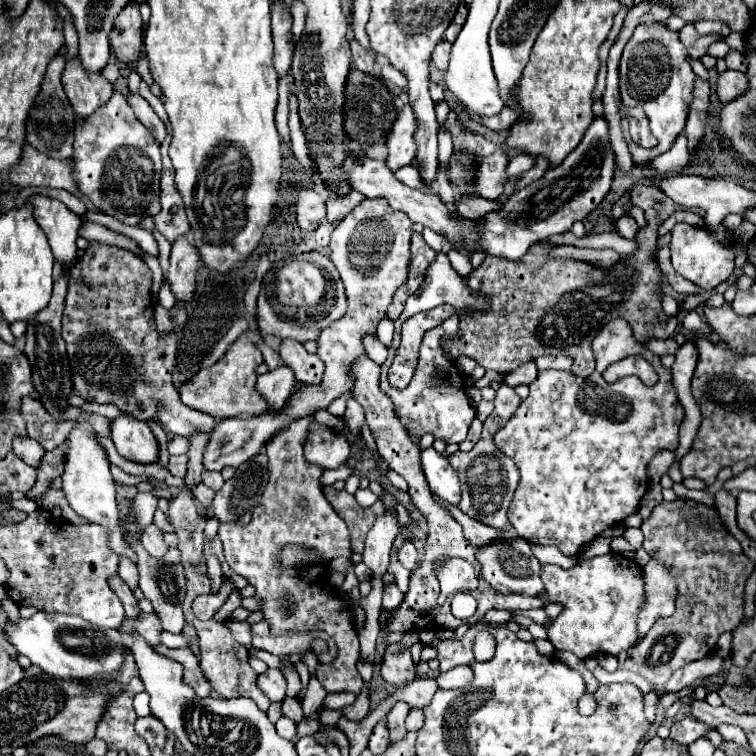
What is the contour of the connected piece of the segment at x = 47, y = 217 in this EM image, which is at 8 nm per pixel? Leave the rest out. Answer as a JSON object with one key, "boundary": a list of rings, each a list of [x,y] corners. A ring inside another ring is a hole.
{"boundary":[[[32,196],[30,200],[36,208],[34,220],[44,230],[52,254],[62,268],[62,276],[70,278],[70,270],[78,262],[76,240],[78,240],[78,230],[82,226],[80,216],[74,214],[60,200],[50,200],[44,196]]]}

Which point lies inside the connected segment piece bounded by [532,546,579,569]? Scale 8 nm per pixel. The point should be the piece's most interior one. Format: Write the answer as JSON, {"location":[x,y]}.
{"location":[546,555]}

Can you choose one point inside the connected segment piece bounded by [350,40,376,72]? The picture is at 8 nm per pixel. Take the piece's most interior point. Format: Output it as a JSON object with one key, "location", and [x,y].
{"location":[364,60]}

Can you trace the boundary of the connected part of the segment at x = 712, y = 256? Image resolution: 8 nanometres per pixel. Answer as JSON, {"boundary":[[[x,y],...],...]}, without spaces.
{"boundary":[[[676,224],[672,228],[670,252],[672,252],[672,266],[676,268],[676,272],[682,274],[684,278],[692,280],[694,284],[698,284],[702,290],[716,288],[720,282],[728,280],[728,276],[734,270],[734,248],[718,244],[706,228]]]}

